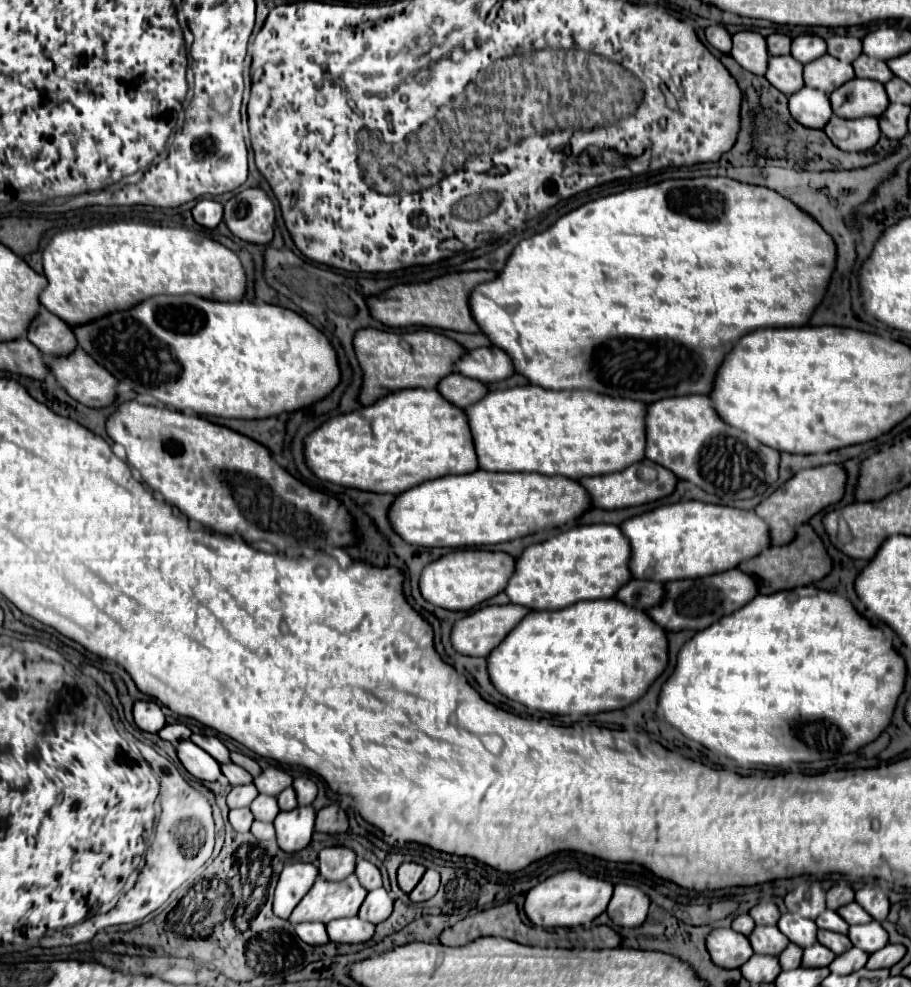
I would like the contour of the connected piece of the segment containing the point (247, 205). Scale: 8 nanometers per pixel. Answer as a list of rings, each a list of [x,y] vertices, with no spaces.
[[[260,188],[232,196],[224,206],[224,222],[234,236],[250,244],[270,244],[274,232],[274,204]]]

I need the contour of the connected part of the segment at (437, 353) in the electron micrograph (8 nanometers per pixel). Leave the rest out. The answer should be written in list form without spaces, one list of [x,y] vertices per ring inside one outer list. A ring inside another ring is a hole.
[[[364,328],[354,336],[354,350],[364,370],[364,384],[360,390],[360,402],[364,406],[372,406],[380,398],[404,388],[436,390],[442,378],[456,372],[456,364],[460,356],[466,354],[464,346],[460,346],[456,340],[444,334],[436,334],[430,330],[398,334],[398,332],[386,332],[376,328]]]

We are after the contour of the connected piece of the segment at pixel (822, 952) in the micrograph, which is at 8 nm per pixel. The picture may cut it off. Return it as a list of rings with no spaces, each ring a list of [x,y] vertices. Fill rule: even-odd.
[[[814,944],[814,946],[810,946],[810,948],[804,950],[802,966],[804,968],[822,968],[822,966],[828,966],[834,958],[836,958],[836,954],[830,952],[826,946]]]

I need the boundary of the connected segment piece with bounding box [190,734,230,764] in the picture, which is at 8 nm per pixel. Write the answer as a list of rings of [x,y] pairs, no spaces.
[[[192,734],[190,740],[192,740],[196,746],[200,746],[202,750],[206,750],[218,764],[226,764],[226,762],[230,762],[230,752],[228,752],[228,748],[226,748],[216,736]]]

